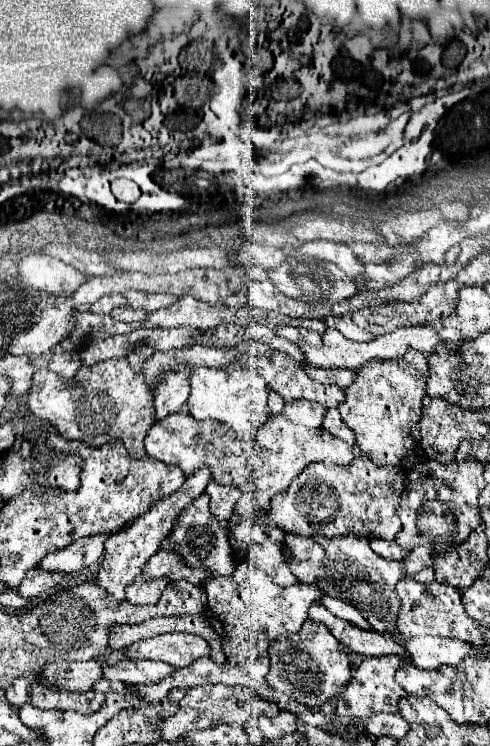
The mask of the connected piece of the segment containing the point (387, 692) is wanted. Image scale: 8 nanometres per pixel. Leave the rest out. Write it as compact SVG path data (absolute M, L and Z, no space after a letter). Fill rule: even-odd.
M400 655L392 657L368 657L364 659L352 672L352 679L348 684L346 698L338 701L336 713L348 718L372 717L376 713L398 713L398 701L406 693L394 684L394 673L402 665Z

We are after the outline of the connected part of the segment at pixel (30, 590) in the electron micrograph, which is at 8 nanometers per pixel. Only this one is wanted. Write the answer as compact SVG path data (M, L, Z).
M30 569L16 591L20 597L36 597L36 595L44 593L46 589L58 585L62 581L62 577L64 577L62 573L44 573L38 569Z

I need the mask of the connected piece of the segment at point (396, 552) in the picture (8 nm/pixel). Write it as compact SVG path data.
M372 537L370 545L372 545L372 551L376 551L384 559L402 561L406 557L406 551L396 541L376 541L376 537Z

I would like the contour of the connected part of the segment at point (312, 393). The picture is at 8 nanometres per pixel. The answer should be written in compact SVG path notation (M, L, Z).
M274 351L274 353L262 353L258 355L256 361L256 371L266 379L268 387L272 391L276 391L284 401L294 401L294 399L308 399L314 403L320 403L326 409L330 407L338 407L342 401L345 401L345 394L338 385L330 385L330 383L320 383L316 379L310 379L304 371L304 363L292 359L288 353L282 351Z

